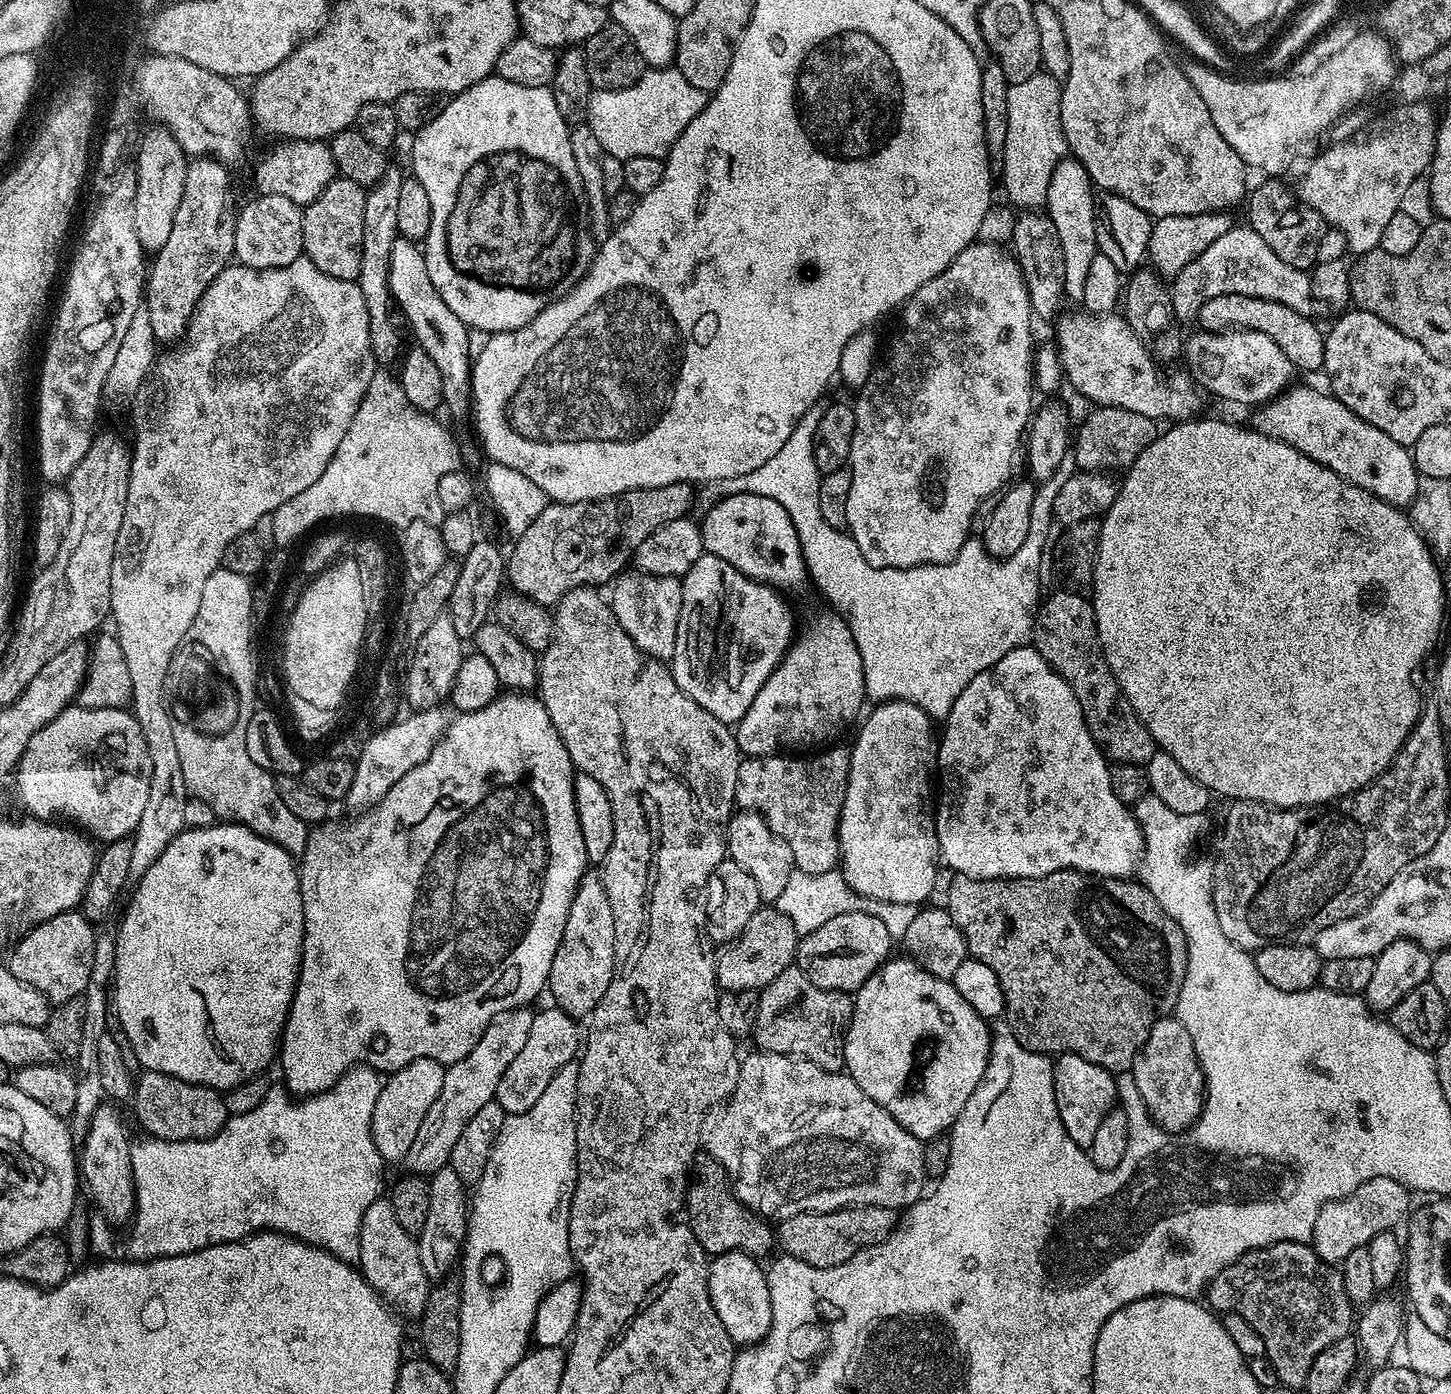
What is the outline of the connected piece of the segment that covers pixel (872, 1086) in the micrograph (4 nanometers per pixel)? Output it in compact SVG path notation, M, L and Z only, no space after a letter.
M889 958L881 964L876 972L870 974L864 985L854 993L852 1015L844 1034L844 1068L848 1075L854 1078L854 1082L858 1082L862 1091L871 1100L878 1102L878 1106L887 1110L903 1128L910 1130L910 1134L917 1136L921 1142L929 1142L928 1140L934 1139L935 1136L942 1135L941 1137L943 1137L951 1129L958 1114L962 1114L966 1102L970 1102L970 1094L974 1094L974 1090L984 1079L984 1071L988 1065L988 1055L993 1039L989 1021L980 1016L978 1010L974 1010L974 1006L970 1006L970 1002L966 1002L966 998L962 998L962 994L958 994L958 990L953 986L951 980L938 978L907 958L901 958L901 960Z

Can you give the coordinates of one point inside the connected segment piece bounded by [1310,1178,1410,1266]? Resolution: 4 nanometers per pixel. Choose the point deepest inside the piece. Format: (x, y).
(1342, 1226)

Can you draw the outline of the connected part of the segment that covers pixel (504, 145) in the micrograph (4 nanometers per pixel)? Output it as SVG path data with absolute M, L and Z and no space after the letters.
M489 78L478 82L474 86L470 86L464 92L457 92L449 99L447 106L442 110L442 114L438 114L438 118L434 118L434 122L430 122L426 126L422 126L420 131L411 137L412 140L412 172L411 175L418 182L422 182L426 195L430 198L430 230L428 237L422 241L424 257L426 258L426 270L430 274L430 282L434 282L434 290L438 290L438 294L442 294L442 302L446 302L446 306L450 306L450 310L454 310L454 314L458 314L458 318L462 318L462 322L468 329L477 328L489 334L494 332L513 332L522 326L526 326L534 319L546 305L553 304L555 300L560 300L568 293L573 286L577 284L588 272L588 267L592 265L593 258L596 257L598 251L597 237L593 236L592 229L588 226L588 199L584 193L582 186L582 178L578 178L578 166L574 163L574 153L570 150L570 126L562 118L562 114L558 110L558 105L554 103L554 94L551 87L548 86L522 86L518 82L506 82L499 78Z

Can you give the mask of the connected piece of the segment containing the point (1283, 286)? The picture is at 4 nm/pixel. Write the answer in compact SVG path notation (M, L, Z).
M1233 226L1226 234L1222 234L1221 238L1212 242L1198 258L1182 266L1177 276L1171 277L1172 309L1177 321L1195 321L1199 317L1200 308L1210 302L1210 298L1238 294L1282 302L1282 306L1290 306L1303 316L1312 316L1314 297L1310 277L1305 269L1283 262L1254 229Z

